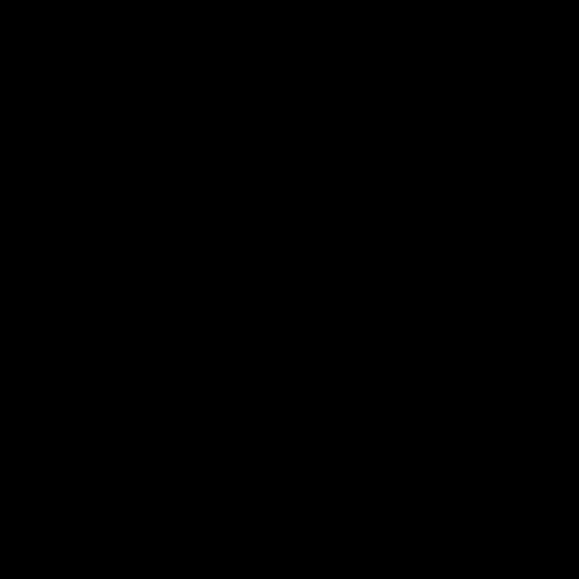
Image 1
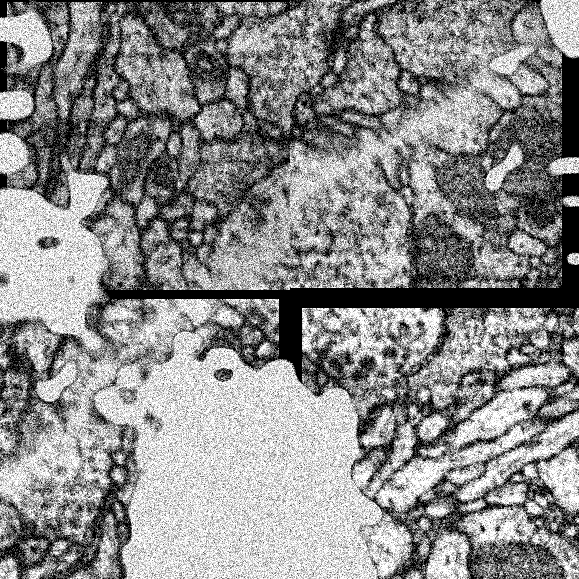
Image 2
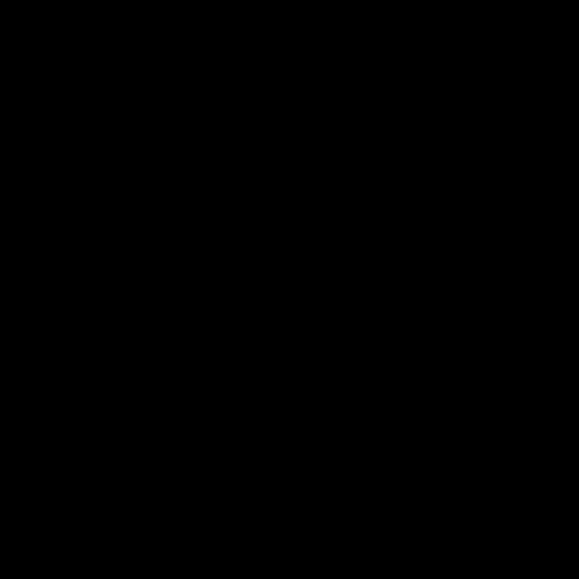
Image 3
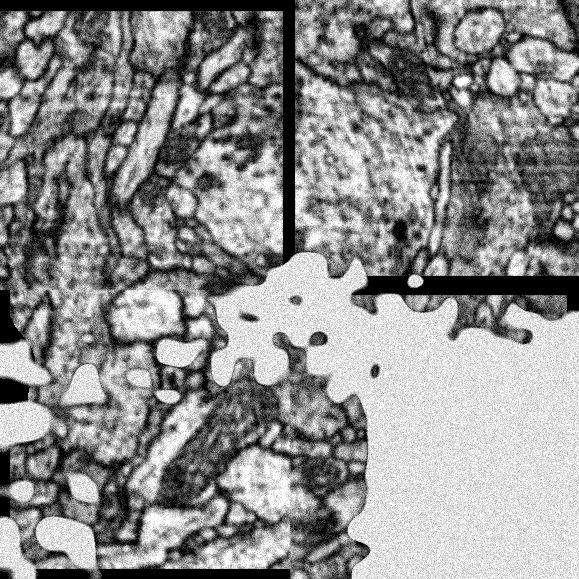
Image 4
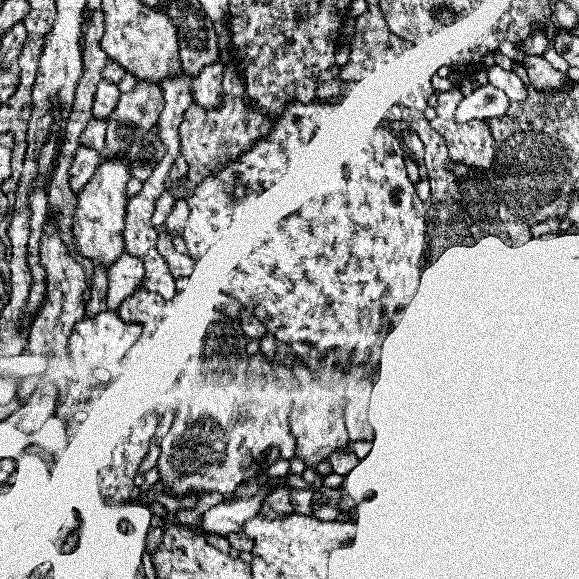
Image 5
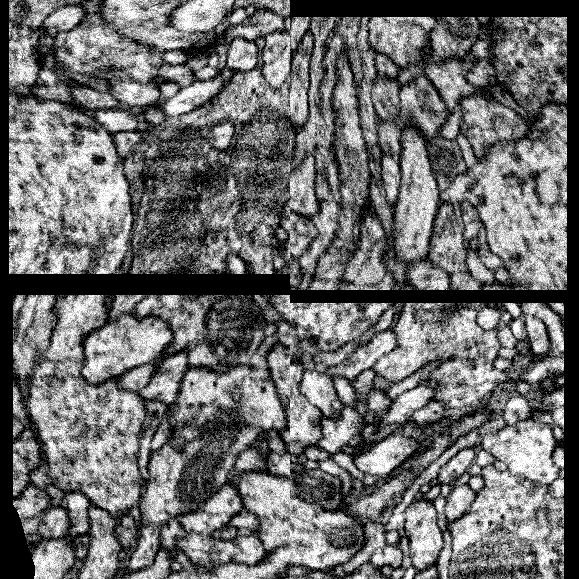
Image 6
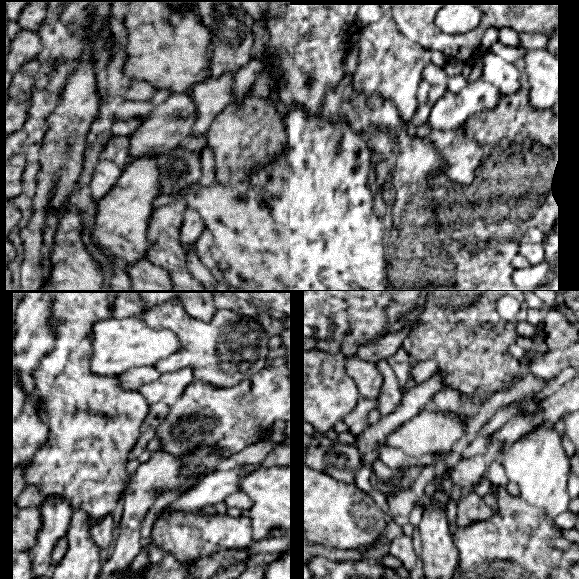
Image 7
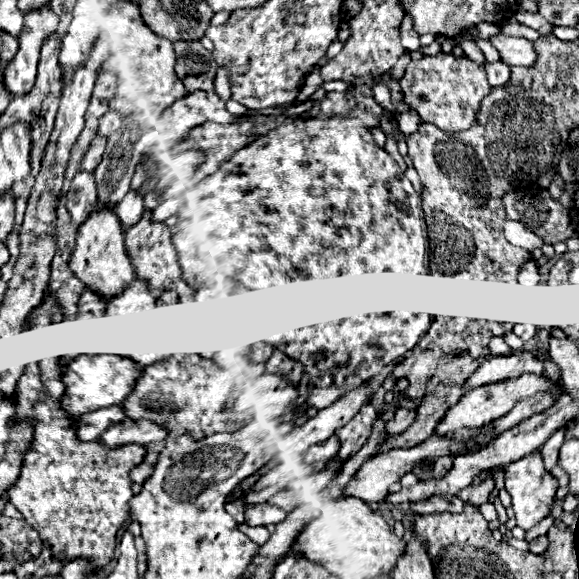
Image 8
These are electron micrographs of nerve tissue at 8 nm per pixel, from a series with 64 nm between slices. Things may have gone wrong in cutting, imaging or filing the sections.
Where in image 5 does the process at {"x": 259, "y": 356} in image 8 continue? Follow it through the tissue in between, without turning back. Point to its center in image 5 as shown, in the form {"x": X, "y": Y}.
{"x": 252, "y": 329}

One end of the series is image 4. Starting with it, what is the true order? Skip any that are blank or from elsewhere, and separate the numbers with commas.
4, 6, 7, 5, 2, 8

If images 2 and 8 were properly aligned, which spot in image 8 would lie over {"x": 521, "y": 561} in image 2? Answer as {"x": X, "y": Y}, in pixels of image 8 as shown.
{"x": 481, "y": 566}

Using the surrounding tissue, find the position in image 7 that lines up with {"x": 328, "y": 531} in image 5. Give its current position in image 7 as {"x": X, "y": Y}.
{"x": 340, "y": 491}

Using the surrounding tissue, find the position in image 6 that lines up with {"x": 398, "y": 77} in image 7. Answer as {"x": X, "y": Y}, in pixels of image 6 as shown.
{"x": 114, "y": 76}

